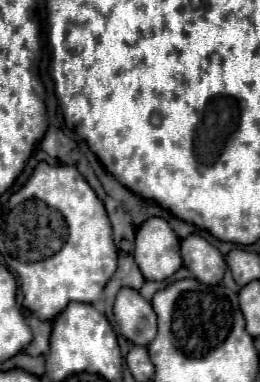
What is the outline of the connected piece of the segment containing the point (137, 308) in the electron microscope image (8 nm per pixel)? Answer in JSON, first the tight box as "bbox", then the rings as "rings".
{"bbox":[114,287,156,345],"rings":[[[122,287],[114,301],[114,315],[122,335],[140,345],[148,345],[156,335],[156,313],[136,289]]]}

